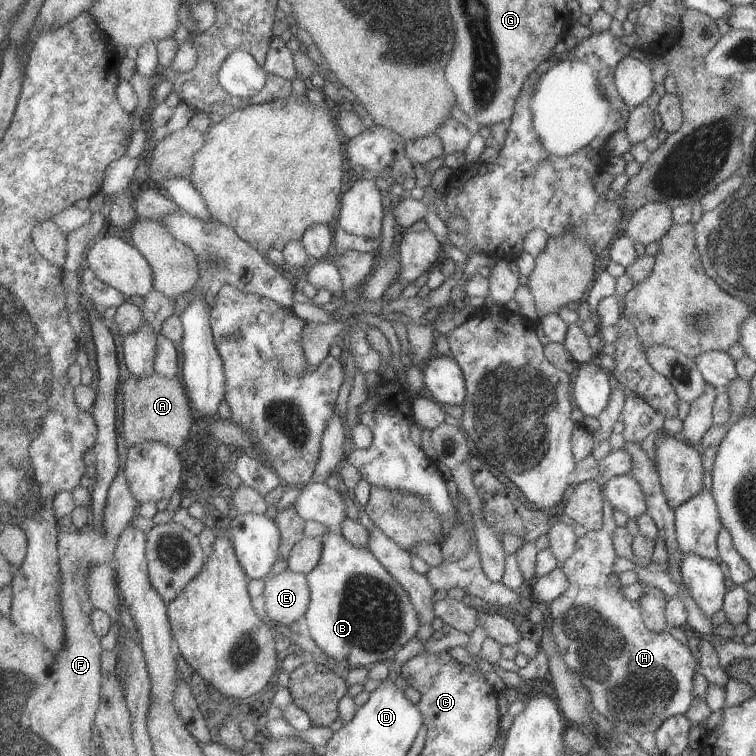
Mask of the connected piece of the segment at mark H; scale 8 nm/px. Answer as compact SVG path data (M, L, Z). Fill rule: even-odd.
M603 508L603 528L587 531L581 538L577 538L573 554L565 562L561 562L560 570L569 584L567 590L546 607L545 612L551 619L550 631L557 654L561 656L565 666L579 676L595 711L611 722L615 730L637 739L644 732L655 733L663 720L683 715L688 710L692 703L692 679L699 667L687 642L683 644L667 632L649 632L644 626L639 602L627 600L622 595L623 586L611 573L616 558L611 542L611 532L615 528L612 508Z

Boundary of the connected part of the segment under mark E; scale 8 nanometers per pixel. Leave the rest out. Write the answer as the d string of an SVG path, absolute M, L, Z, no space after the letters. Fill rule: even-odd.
M286 568L264 580L268 616L286 627L305 619L311 604L309 578Z

